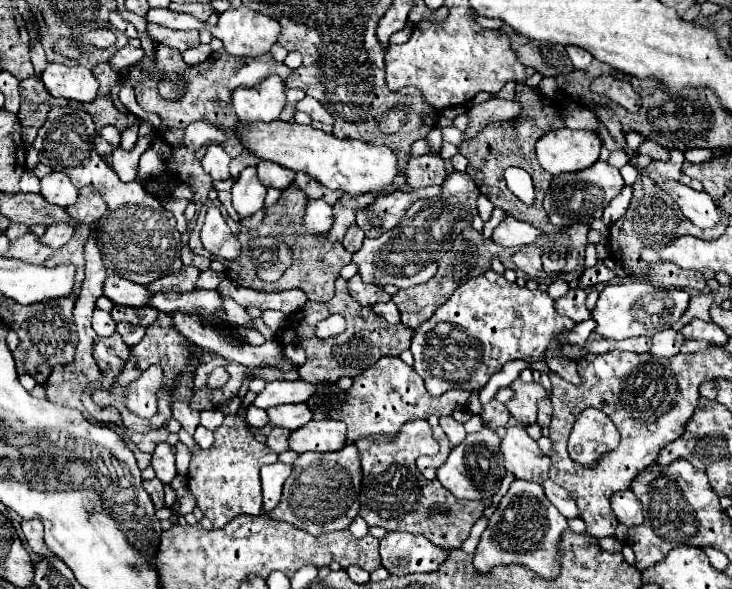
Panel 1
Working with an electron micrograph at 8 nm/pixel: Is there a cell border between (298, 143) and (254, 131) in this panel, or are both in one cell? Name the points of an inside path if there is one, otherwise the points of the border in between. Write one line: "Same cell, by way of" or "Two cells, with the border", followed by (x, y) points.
Same cell, by way of (276, 142)

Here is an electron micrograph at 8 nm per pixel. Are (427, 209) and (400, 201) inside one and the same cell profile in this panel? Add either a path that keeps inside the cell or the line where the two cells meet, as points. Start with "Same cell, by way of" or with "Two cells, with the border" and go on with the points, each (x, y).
Two cells, with the border (366, 237), (380, 238), (389, 230), (395, 229), (395, 226), (402, 222), (404, 215), (415, 202), (441, 195), (440, 185)

